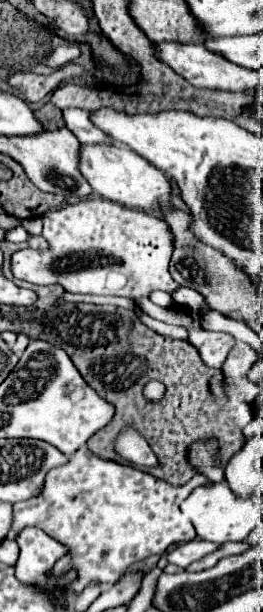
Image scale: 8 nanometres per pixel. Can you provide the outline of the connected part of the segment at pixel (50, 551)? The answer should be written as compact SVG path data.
M24 527L18 533L16 543L20 545L16 577L22 583L38 583L52 587L54 583L46 577L46 573L62 555L66 555L66 547L48 537L38 527Z

